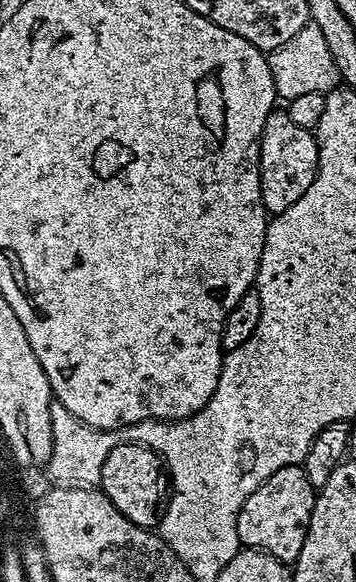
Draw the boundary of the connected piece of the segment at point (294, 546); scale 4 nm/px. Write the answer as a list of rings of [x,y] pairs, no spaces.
[[[301,466],[280,468],[248,500],[244,500],[244,508],[238,513],[236,532],[239,543],[251,550],[263,550],[276,560],[293,564],[300,556],[300,548],[304,548],[304,536],[308,532],[308,524],[312,520],[312,508],[316,497],[316,487],[308,480]]]

